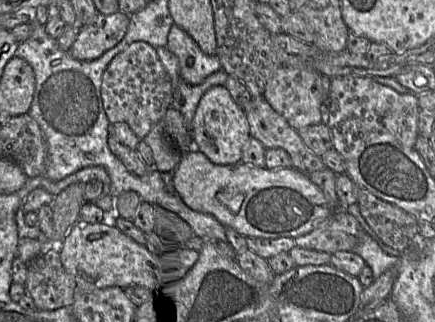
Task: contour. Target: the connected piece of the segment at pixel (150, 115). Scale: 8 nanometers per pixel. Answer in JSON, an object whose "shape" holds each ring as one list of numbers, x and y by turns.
{"shape":[[143,41,130,43,112,58,102,74,100,93,109,123,126,123,140,140,160,122,172,102,170,79,155,48]]}

